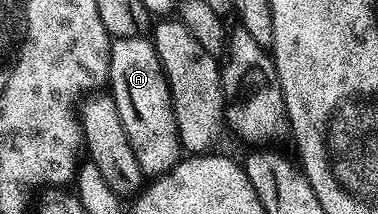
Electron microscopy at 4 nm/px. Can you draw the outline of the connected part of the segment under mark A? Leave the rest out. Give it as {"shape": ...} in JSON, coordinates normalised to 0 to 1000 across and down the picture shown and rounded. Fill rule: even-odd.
{"shape":[[[397,173],[302,182],[288,318],[288,435],[310,486],[310,523],[320,542],[331,636],[341,636],[352,729],[362,729],[362,766],[389,822],[447,808],[479,748],[479,687],[442,360],[431,350],[426,290]]]}

